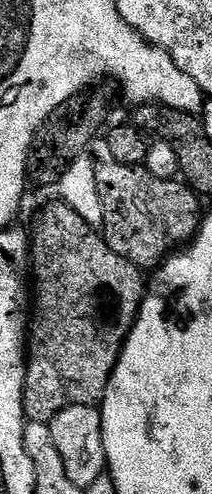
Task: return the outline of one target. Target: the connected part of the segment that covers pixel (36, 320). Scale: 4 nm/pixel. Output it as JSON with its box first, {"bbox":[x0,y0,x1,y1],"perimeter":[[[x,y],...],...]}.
{"bbox":[22,202,148,424],"perimeter":[[[61,202],[50,204],[38,216],[38,221],[34,224],[32,239],[30,241],[30,258],[32,261],[32,315],[28,320],[28,355],[26,357],[26,385],[22,395],[22,405],[26,411],[27,421],[35,420],[41,424],[50,424],[55,418],[61,416],[63,410],[72,406],[89,404],[91,406],[101,405],[103,398],[108,390],[108,382],[114,373],[116,362],[120,358],[122,348],[126,344],[126,335],[130,332],[134,320],[138,317],[138,311],[142,305],[142,300],[146,296],[148,287],[144,279],[143,269],[138,268],[128,258],[120,258],[116,250],[112,250],[106,244],[105,239],[95,229],[91,228],[72,206]]]}

